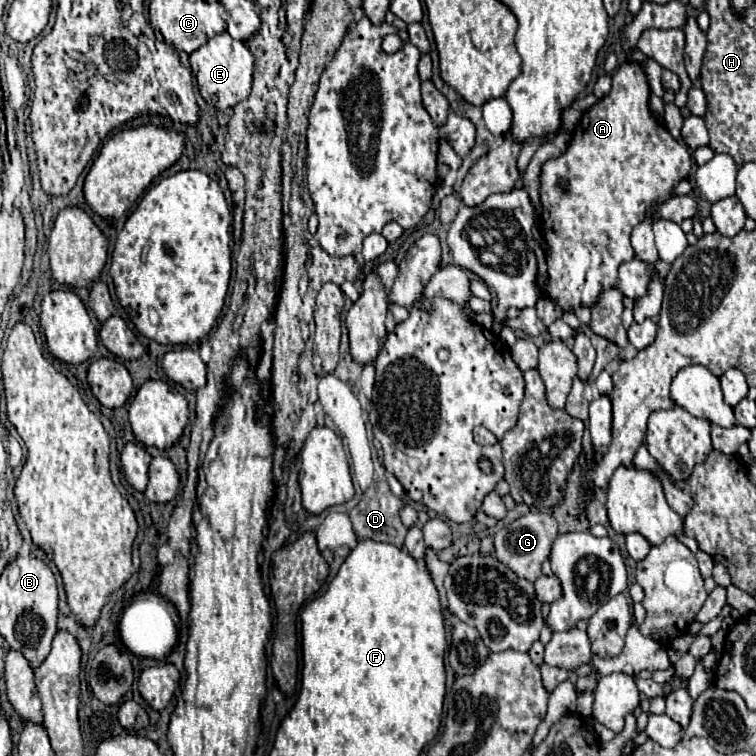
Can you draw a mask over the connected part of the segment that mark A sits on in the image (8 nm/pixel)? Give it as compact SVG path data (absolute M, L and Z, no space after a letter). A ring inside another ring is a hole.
M631 62L621 64L621 66L617 68L617 72L613 74L613 88L611 88L611 92L609 92L605 98L601 98L593 108L589 108L589 110L583 114L579 126L575 128L575 132L573 132L573 136L571 136L571 148L567 148L567 152L565 152L563 156L559 156L559 160L549 160L547 164L543 164L543 170L541 170L541 206L543 206L543 210L541 210L539 226L541 226L543 240L545 240L545 244L547 244L547 254L545 254L547 278L543 278L541 272L537 272L535 284L537 284L537 288L541 290L541 294L547 296L547 298L551 298L551 300L555 300L563 312L573 312L575 306L595 306L597 300L599 300L599 296L601 296L601 292L611 290L611 288L617 286L617 268L619 268L619 264L625 262L625 260L633 260L633 258L635 258L635 252L633 252L633 246L631 246L631 232L645 220L645 216L647 216L649 210L657 208L657 206L663 204L665 200L669 200L669 198L673 196L675 186L677 186L683 178L687 178L689 172L691 172L691 154L689 154L687 146L679 144L679 142L667 132L667 128L665 128L663 124L659 126L657 118L653 116L653 112L651 112L651 108L649 108L649 94L651 94L651 88L649 88L649 82L647 82L647 76L645 76L643 68L641 68L639 64L631 64ZM561 178L569 180L569 190L567 190L567 192L561 192L559 186L557 186L557 182L559 182Z

